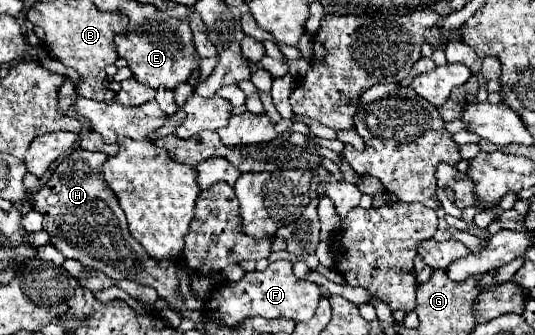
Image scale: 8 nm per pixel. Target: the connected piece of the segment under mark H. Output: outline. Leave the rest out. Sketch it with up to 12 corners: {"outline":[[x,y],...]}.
{"outline":[[79,147],[31,199],[67,259],[149,285],[185,309],[175,263],[131,237]]}

